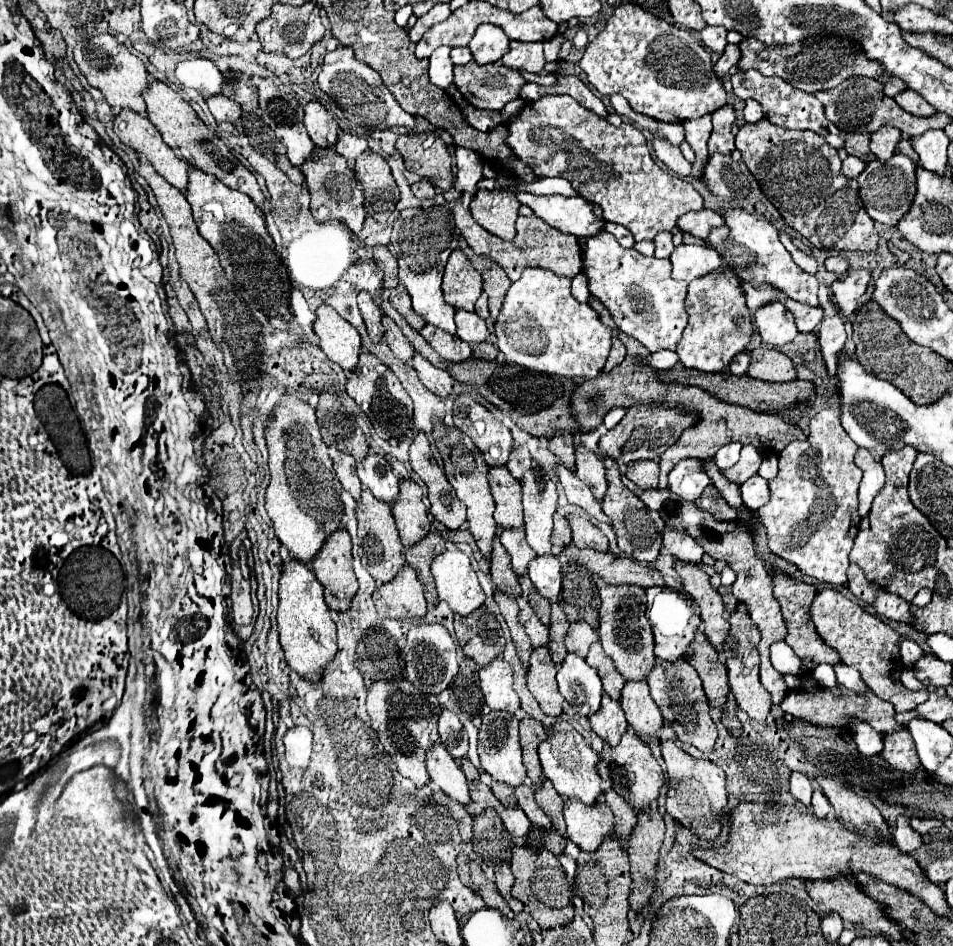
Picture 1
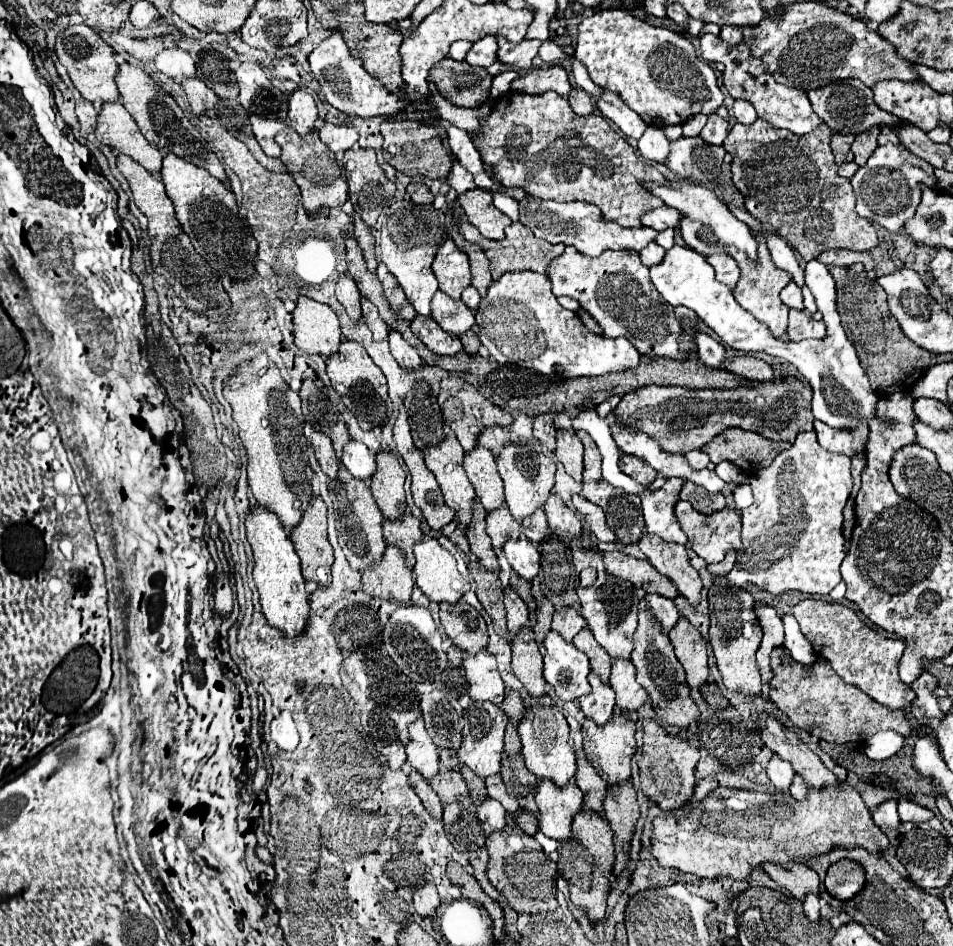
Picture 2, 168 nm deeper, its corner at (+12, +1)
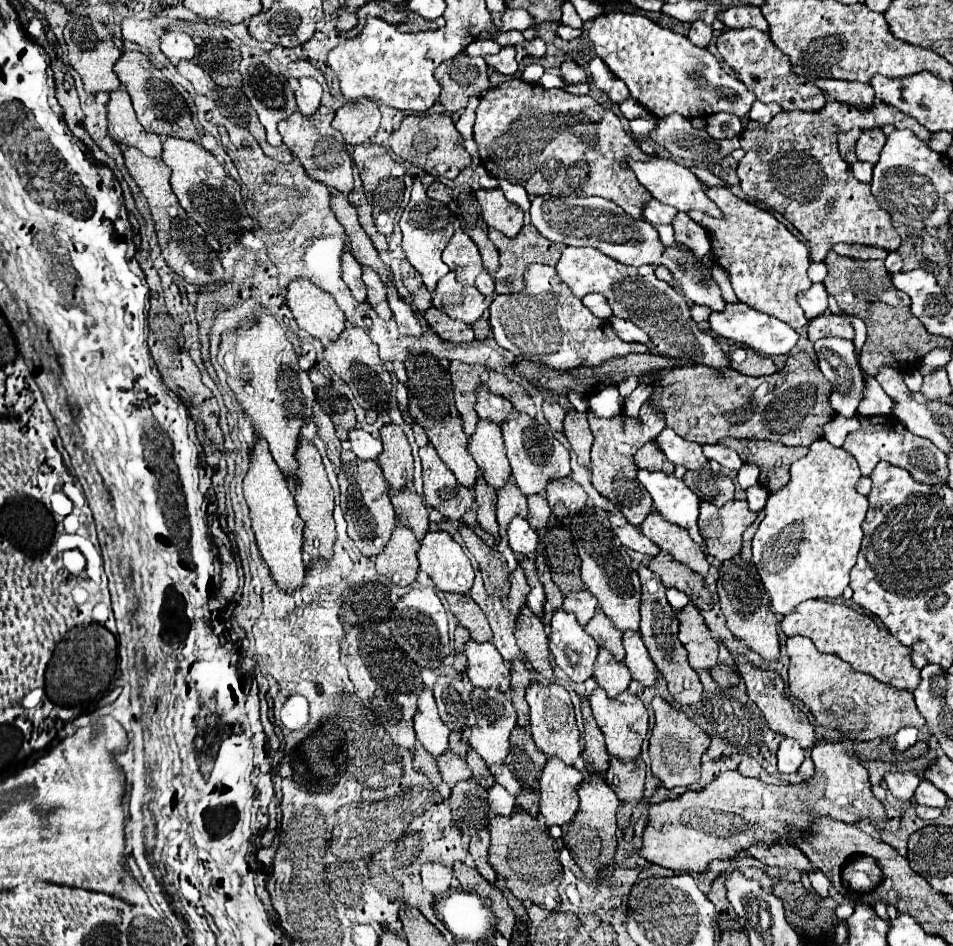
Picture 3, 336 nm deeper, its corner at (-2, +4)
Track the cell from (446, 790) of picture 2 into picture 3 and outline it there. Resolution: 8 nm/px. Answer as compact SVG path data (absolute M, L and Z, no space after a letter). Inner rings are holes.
M447 750L443 756L439 756L437 766L439 766L443 782L447 782L449 788L453 788L457 782L471 780L471 770L469 770L467 762L463 758L455 756L451 750Z

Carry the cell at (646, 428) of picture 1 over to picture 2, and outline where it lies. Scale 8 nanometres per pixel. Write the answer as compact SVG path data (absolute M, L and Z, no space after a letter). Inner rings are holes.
M785 375L781 381L751 381L751 385L741 385L735 389L687 389L687 387L645 385L627 393L619 401L615 413L619 421L623 421L629 427L637 427L639 431L657 439L663 449L669 449L673 453L687 453L693 449L701 449L713 437L731 427L753 431L771 441L789 441L789 443L793 443L801 431L813 431L811 389L809 385L803 385L799 379L789 375Z

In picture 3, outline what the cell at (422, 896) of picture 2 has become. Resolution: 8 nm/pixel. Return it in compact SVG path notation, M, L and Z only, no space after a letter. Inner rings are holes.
M439 862L423 864L421 878L423 878L423 888L429 890L433 896L445 894L451 888L451 870Z

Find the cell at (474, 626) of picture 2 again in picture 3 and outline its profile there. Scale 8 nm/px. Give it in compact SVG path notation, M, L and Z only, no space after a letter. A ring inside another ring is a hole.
M447 594L449 608L453 616L459 620L461 626L465 626L475 642L489 642L491 640L491 628L487 622L487 616L471 596L461 596L461 594Z

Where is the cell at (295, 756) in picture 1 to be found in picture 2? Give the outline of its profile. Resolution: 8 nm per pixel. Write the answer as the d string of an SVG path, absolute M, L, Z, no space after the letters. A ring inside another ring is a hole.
M281 711L271 721L271 739L283 751L293 751L297 747L299 733L297 733L297 727L295 727L295 721L293 721L291 711Z

